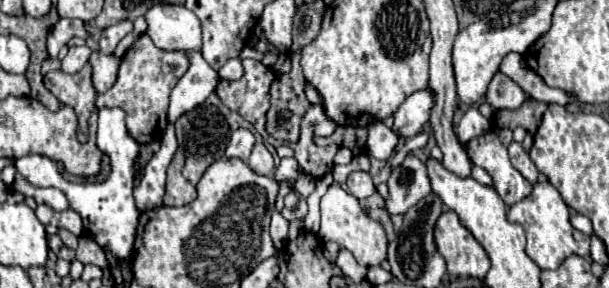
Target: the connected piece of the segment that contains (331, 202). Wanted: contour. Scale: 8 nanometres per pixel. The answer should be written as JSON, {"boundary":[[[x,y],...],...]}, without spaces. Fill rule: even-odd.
{"boundary":[[[332,184],[328,188],[328,192],[322,196],[320,200],[320,212],[322,212],[322,224],[320,224],[320,238],[324,242],[336,242],[342,248],[348,248],[356,262],[360,266],[380,266],[386,260],[386,252],[388,252],[388,238],[386,238],[386,230],[384,226],[370,218],[358,204],[358,198],[354,198],[352,194],[344,192],[340,186]]]}

